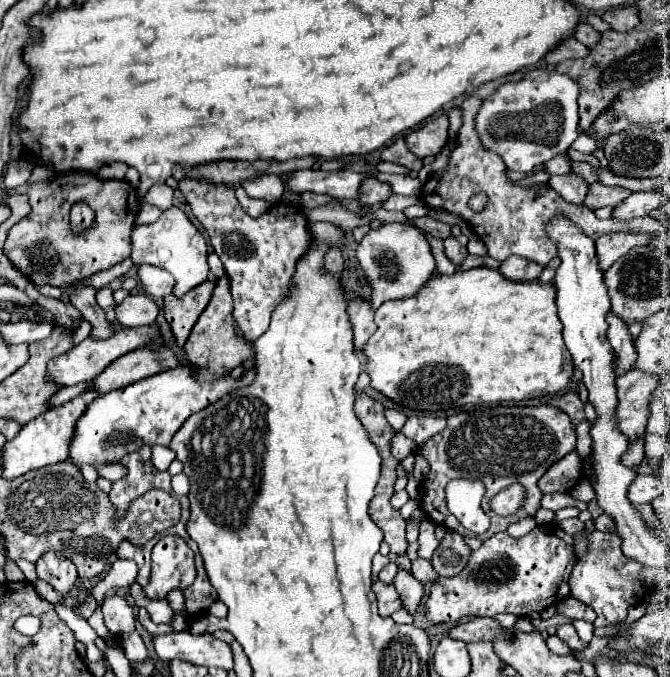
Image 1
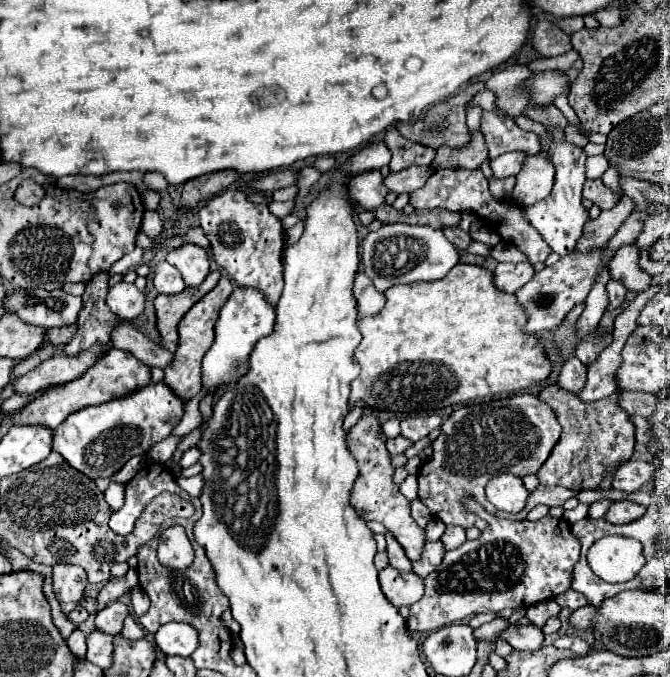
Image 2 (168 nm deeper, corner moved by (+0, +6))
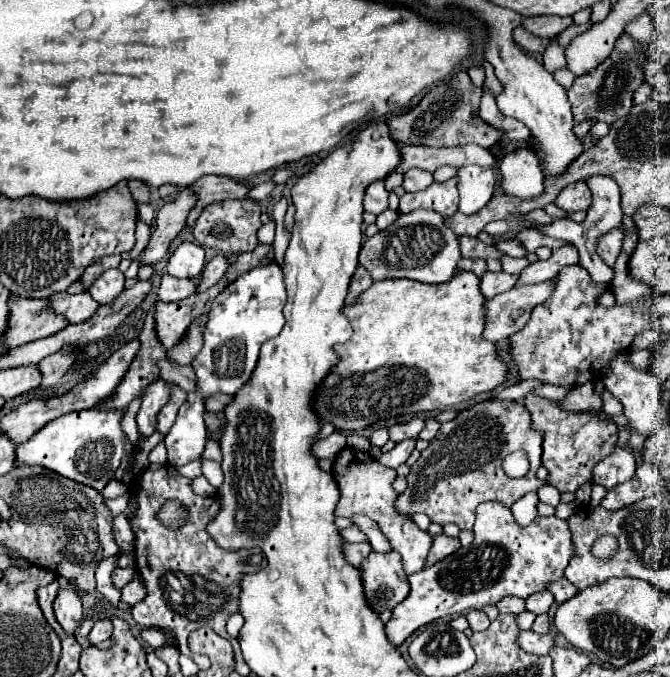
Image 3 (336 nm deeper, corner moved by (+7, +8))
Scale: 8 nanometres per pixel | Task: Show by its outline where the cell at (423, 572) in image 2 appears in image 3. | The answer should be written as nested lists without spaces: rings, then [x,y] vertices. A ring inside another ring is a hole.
[[[437,534],[433,538],[433,546],[429,550],[429,556],[427,556],[427,566],[433,566],[435,562],[441,562],[443,558],[451,556],[455,550],[459,550],[461,544],[459,544],[459,538],[451,538],[447,534]]]

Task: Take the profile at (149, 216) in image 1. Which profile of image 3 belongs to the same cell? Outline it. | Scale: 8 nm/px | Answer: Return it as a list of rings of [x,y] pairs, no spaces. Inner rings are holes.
[[[137,222],[137,232],[135,232],[135,236],[137,236],[137,242],[135,242],[133,250],[129,252],[129,254],[131,254],[131,260],[135,260],[135,258],[143,252],[143,248],[147,246],[149,236],[151,236],[151,228],[149,228],[147,224],[143,224],[143,222]]]

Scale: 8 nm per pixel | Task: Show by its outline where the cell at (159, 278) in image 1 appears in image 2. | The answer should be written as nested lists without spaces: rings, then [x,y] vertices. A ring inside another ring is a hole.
[[[158,262],[154,268],[154,276],[152,276],[154,288],[160,294],[176,294],[180,290],[184,290],[184,282],[182,276],[178,274],[178,270],[174,266],[170,266],[168,262]]]

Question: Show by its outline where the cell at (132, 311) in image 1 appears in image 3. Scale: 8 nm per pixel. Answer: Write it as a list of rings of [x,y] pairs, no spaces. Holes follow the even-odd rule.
[[[105,270],[91,286],[89,286],[89,294],[95,296],[95,300],[99,300],[101,304],[107,304],[107,300],[113,300],[115,296],[119,296],[119,292],[123,292],[123,282],[125,276],[121,270]]]

